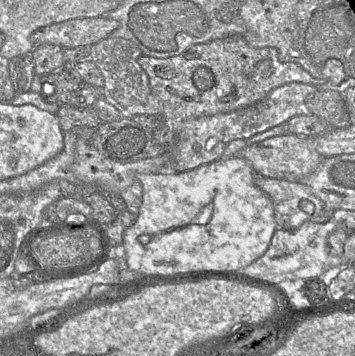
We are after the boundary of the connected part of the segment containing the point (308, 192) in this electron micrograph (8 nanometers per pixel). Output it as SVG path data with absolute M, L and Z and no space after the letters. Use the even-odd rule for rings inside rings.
M256 175L256 186L262 190L273 203L276 229L294 230L307 221L324 223L330 220L333 215L334 210L320 200L305 183L258 177Z

